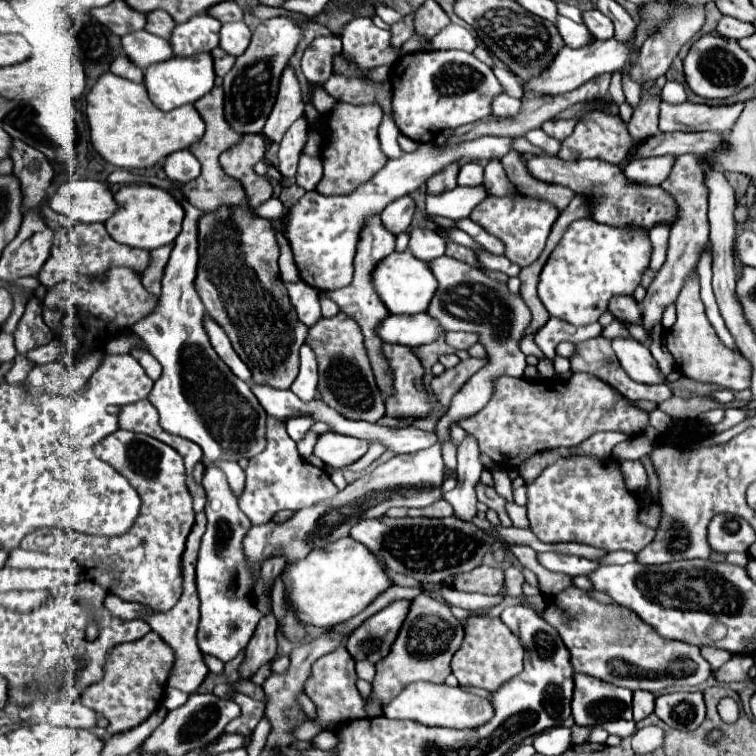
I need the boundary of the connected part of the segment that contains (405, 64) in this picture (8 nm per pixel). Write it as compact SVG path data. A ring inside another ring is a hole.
M455 49L401 55L393 63L389 79L393 89L393 121L403 135L417 143L431 143L441 129L455 129L489 117L493 113L493 99L505 93L491 67L481 63L473 53Z

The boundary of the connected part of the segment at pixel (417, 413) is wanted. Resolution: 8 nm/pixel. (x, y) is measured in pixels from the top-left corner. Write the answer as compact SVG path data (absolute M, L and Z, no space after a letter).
M383 343L381 353L385 355L391 375L393 393L387 397L387 417L413 417L423 419L433 413L427 389L415 385L417 379L425 383L425 367L407 345Z

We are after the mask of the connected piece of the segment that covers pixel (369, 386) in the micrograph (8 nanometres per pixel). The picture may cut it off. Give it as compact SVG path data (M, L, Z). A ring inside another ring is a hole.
M337 313L335 317L321 317L313 327L309 327L309 335L305 343L313 349L319 363L319 383L317 391L321 399L339 411L347 419L363 419L363 421L379 421L385 415L385 403L381 391L375 383L375 375L369 363L369 355L365 351L365 337L357 327L355 319L349 319L345 313Z

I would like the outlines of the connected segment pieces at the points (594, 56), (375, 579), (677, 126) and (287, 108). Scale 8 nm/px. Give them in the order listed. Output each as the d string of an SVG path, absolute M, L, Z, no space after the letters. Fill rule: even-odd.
M615 37L609 41L595 41L593 45L587 45L581 49L563 47L555 55L553 63L549 63L549 67L545 71L541 71L541 75L533 75L533 79L521 81L521 91L539 93L539 95L561 95L561 93L577 89L579 85L583 85L585 81L589 81L601 73L607 73L607 71L613 73L627 65L629 65L629 47L625 47L625 43L621 43Z
M351 537L339 539L329 547L313 549L305 559L289 563L281 573L287 591L287 603L301 623L331 629L353 615L361 613L379 593L383 593L391 579L381 563L367 551L367 547Z
M661 101L659 131L731 131L735 119L743 111L743 103L733 105L703 105L703 103L665 103Z
M287 67L283 71L281 77L281 85L279 85L279 95L277 95L277 103L263 127L263 135L271 141L271 143L279 143L281 137L285 135L285 131L303 115L303 97L301 97L301 89L299 89L299 81L293 73L291 67Z

